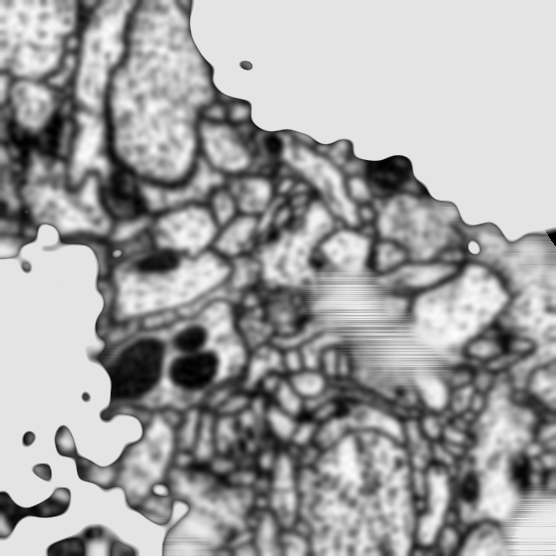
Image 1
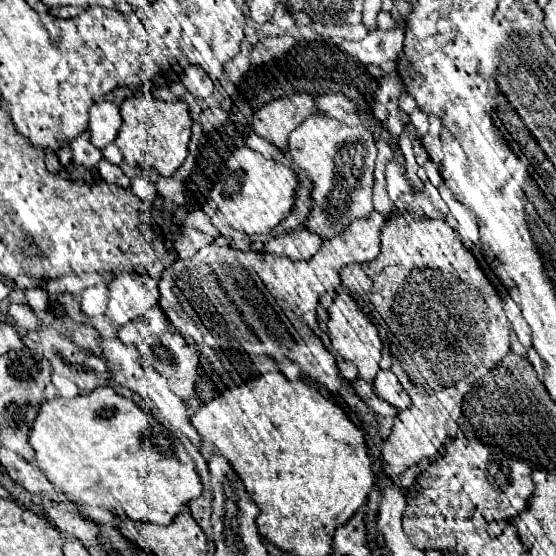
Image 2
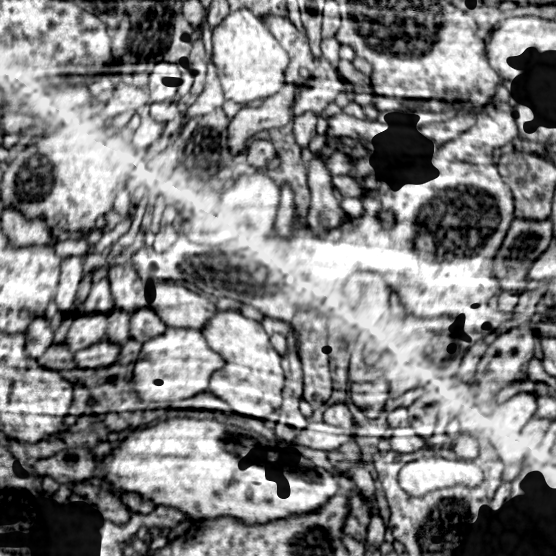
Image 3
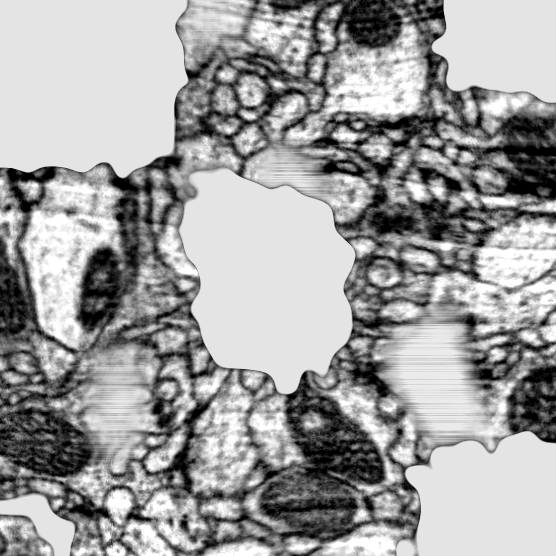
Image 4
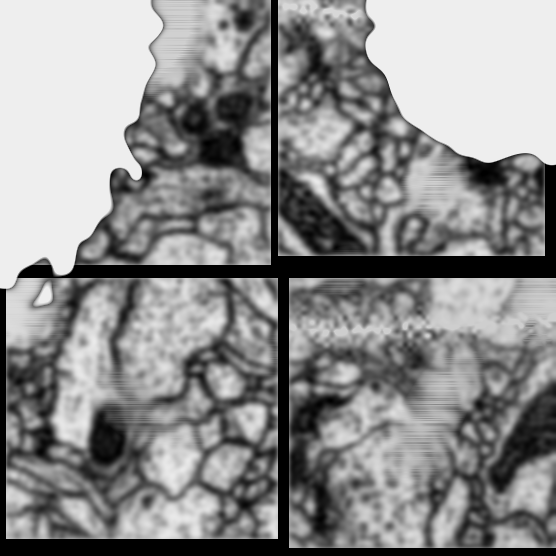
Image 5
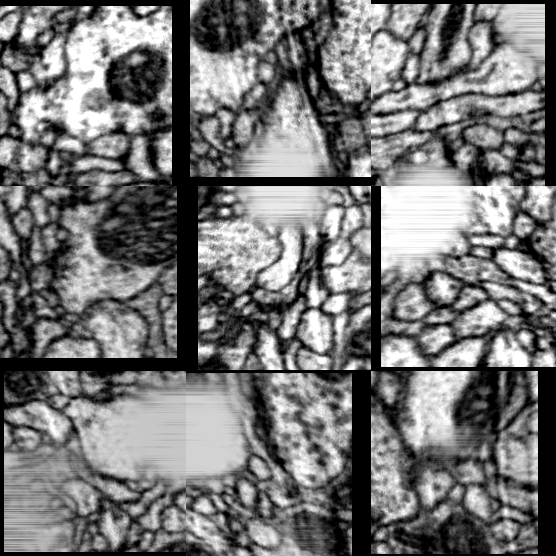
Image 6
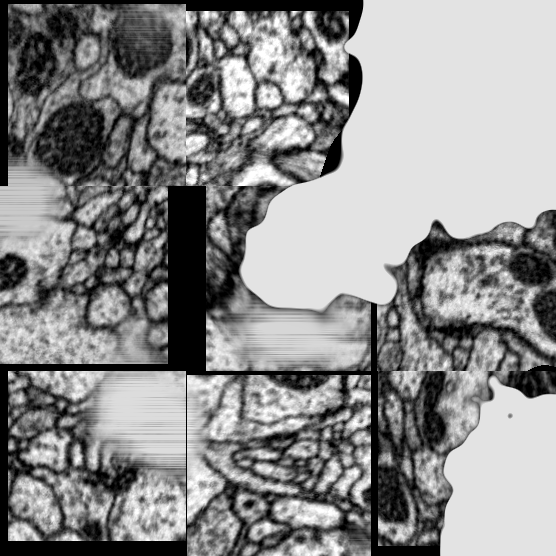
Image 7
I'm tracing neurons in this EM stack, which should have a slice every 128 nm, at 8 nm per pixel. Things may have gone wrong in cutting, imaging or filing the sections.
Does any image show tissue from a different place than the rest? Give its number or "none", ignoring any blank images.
2

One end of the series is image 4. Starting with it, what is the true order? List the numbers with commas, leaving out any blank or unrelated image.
4, 3, 6, 5, 1, 7

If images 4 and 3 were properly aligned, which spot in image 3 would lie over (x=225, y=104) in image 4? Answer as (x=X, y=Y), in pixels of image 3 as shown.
(x=92, y=352)

